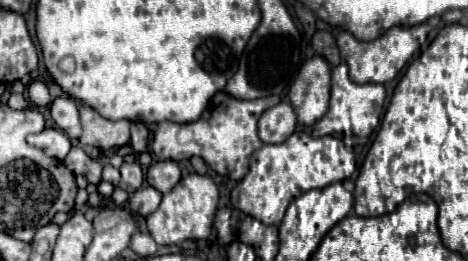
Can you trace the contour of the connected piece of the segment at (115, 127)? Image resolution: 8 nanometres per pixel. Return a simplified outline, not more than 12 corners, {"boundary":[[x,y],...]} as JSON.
{"boundary":[[80,109],[82,145],[104,153],[130,141],[130,121]]}

